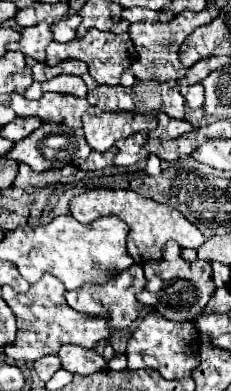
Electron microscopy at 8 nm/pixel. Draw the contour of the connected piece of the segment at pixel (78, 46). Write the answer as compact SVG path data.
M92 28L82 38L74 38L68 44L58 44L58 42L48 44L48 48L46 48L46 64L48 66L56 66L66 58L84 60L90 68L90 76L98 84L116 86L116 84L120 84L122 72L128 70L136 62L136 48L132 46L132 40L130 40L128 32L126 34L112 34L112 32L100 32L100 30Z

